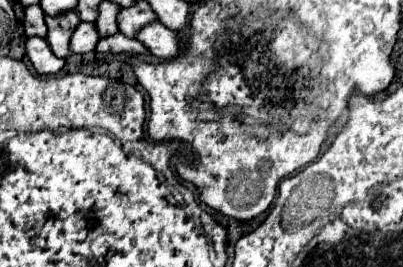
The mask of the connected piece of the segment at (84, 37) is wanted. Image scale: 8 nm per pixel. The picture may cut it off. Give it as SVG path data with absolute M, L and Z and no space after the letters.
M82 21L76 27L76 33L72 35L72 53L90 53L96 49L98 41L100 41L100 35L96 31L96 25Z

